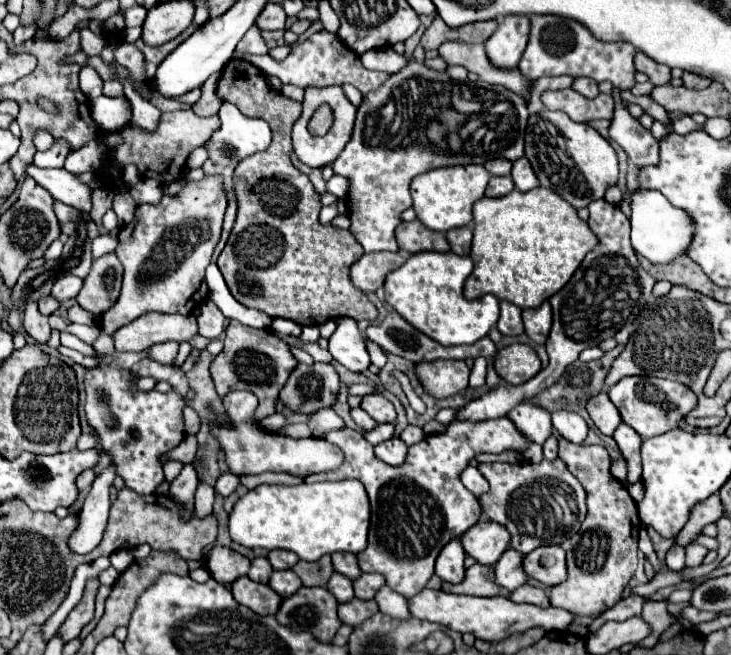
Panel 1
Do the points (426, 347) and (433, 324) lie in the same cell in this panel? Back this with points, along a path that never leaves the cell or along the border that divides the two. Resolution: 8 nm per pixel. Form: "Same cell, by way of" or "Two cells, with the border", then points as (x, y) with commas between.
Two cells, with the border (390, 309), (394, 309), (417, 331), (429, 336), (432, 340), (436, 340), (442, 346), (472, 345), (488, 335)

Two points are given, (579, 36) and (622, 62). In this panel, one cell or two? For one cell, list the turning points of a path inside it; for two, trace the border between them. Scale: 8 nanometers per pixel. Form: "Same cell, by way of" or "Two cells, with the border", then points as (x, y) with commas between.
Same cell, by way of (618, 58)

